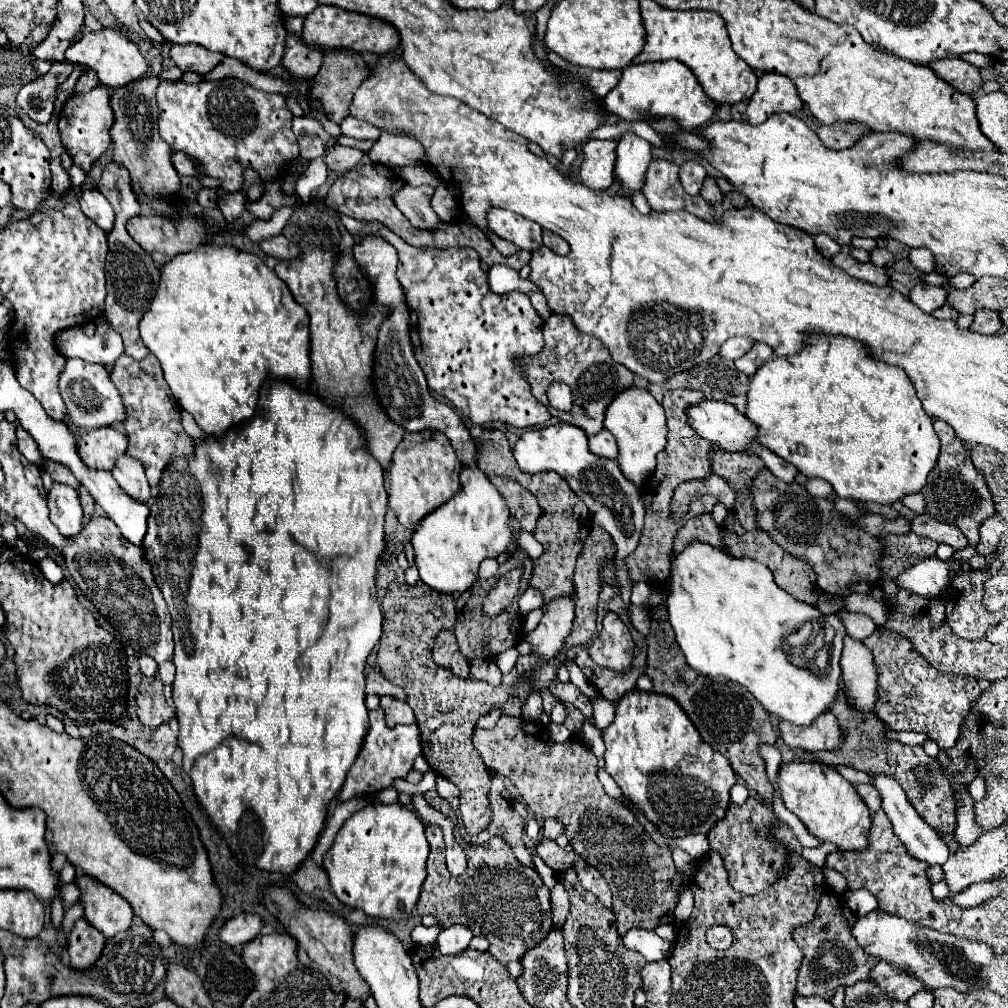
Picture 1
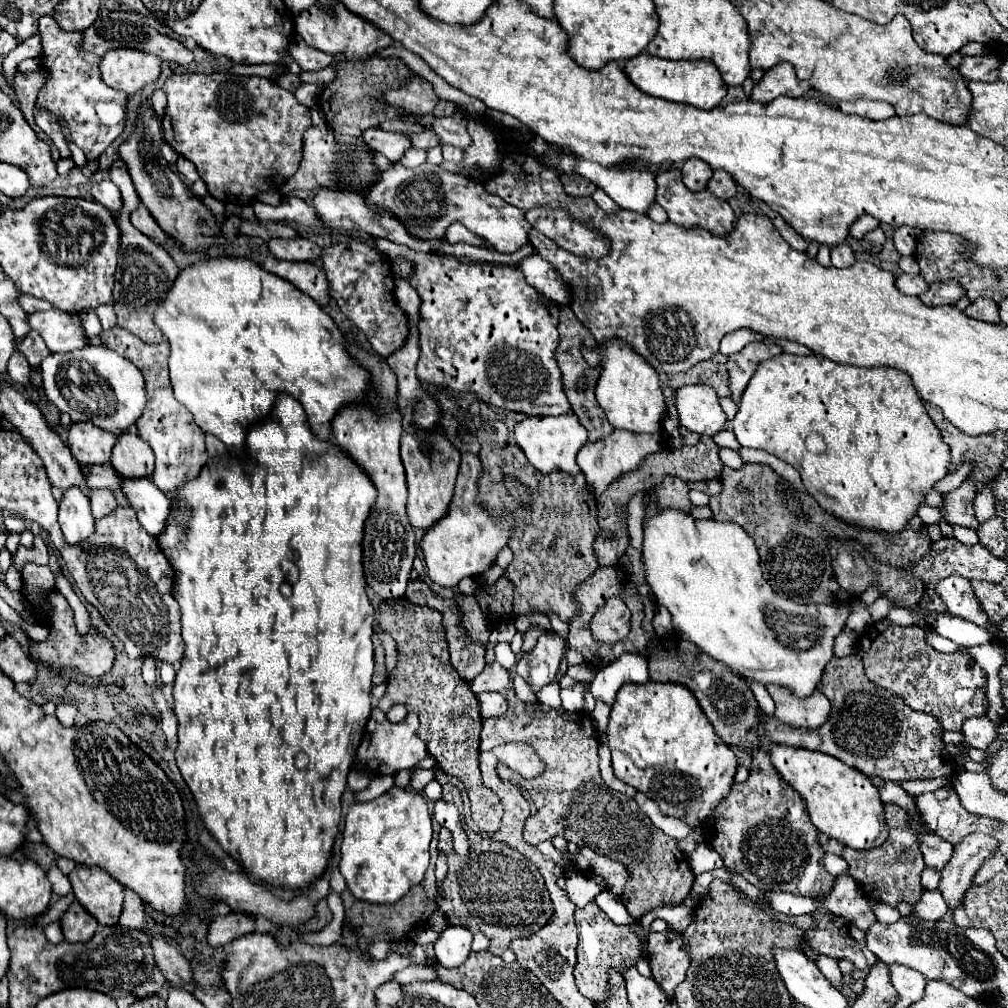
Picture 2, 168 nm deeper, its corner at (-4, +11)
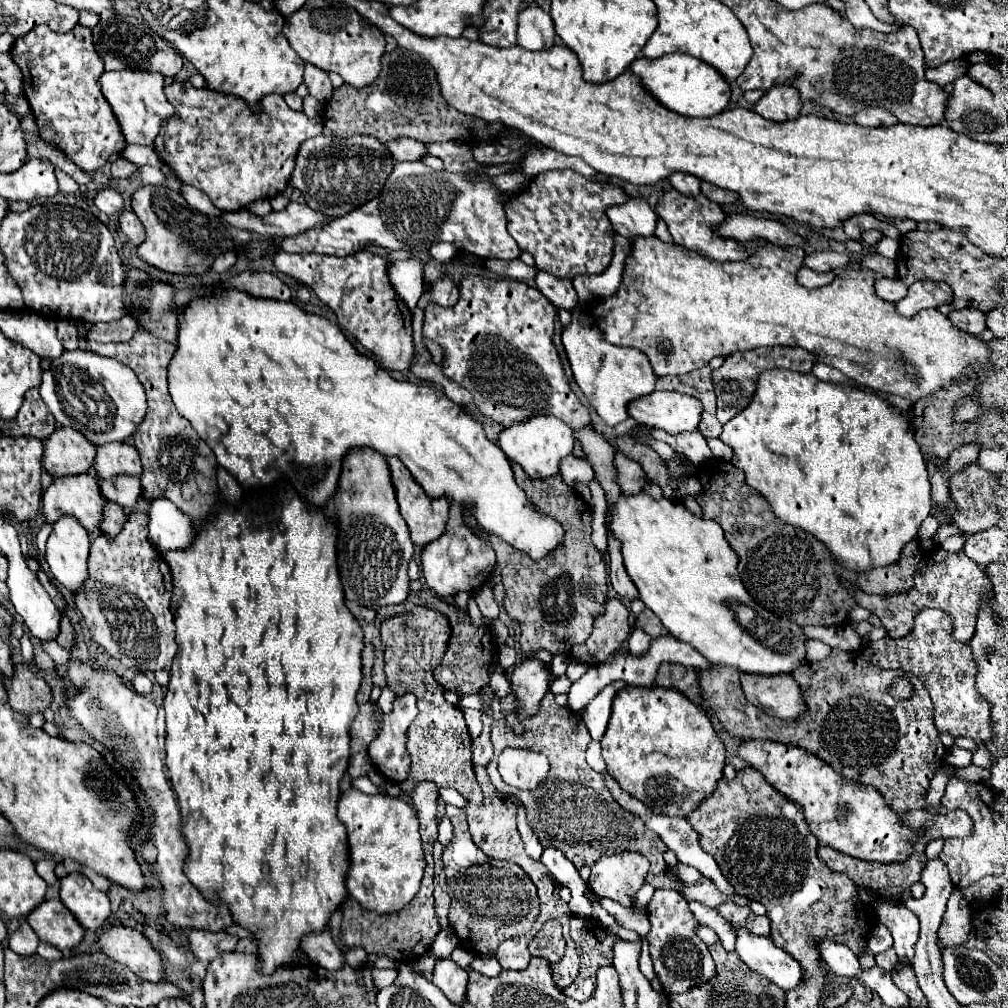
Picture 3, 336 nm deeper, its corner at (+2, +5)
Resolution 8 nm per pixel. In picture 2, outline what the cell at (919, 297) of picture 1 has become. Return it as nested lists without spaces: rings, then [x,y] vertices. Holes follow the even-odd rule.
[[[901,275],[897,277],[897,287],[905,295],[915,295],[915,297],[929,291],[929,283],[921,275]]]

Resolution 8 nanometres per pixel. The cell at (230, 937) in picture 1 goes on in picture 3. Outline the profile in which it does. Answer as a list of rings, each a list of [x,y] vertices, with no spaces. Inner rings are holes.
[[[193,929],[189,933],[189,947],[199,961],[213,961],[217,955],[225,951],[233,951],[235,945],[237,945],[237,937],[223,931],[211,933],[211,931]]]

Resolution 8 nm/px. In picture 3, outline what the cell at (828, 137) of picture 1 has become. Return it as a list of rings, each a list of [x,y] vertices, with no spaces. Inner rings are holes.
[[[883,107],[863,109],[853,117],[853,121],[863,127],[889,127],[889,125],[899,123],[899,119],[895,115],[891,115],[889,111],[885,111]]]

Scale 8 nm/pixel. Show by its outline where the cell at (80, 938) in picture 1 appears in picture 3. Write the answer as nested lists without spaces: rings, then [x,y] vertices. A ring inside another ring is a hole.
[[[47,899],[25,919],[37,933],[39,941],[49,943],[61,951],[77,947],[85,935],[85,929],[59,899]]]

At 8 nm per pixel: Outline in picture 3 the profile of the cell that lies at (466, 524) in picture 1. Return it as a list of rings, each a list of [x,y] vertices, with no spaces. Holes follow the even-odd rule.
[[[451,503],[447,529],[439,539],[435,539],[423,547],[421,567],[423,567],[425,583],[429,589],[433,589],[439,597],[453,597],[459,591],[471,593],[489,579],[489,575],[495,567],[495,551],[487,539],[479,537],[461,519],[461,507],[457,503]]]

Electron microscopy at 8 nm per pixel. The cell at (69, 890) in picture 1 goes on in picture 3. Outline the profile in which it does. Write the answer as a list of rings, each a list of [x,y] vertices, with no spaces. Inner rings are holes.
[[[21,923],[21,927],[9,937],[9,947],[15,947],[15,953],[19,955],[33,955],[37,951],[39,939],[27,923]]]

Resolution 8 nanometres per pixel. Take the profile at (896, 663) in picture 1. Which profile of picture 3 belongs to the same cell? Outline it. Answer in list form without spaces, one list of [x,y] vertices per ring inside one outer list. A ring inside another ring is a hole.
[[[925,609],[915,617],[911,633],[905,637],[893,639],[883,637],[873,645],[863,649],[863,655],[869,663],[883,669],[903,669],[917,675],[935,705],[935,727],[953,737],[971,737],[977,743],[995,743],[991,703],[983,699],[975,687],[977,667],[971,655],[971,647],[953,639],[953,619],[939,609]]]

